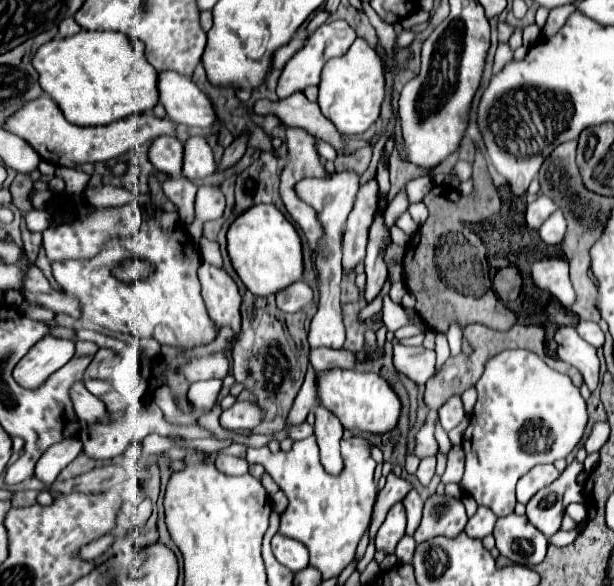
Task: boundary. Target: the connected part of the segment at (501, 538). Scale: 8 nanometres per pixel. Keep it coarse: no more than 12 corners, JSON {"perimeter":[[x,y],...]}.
{"perimeter":[[526,516],[494,526],[496,548],[514,564],[540,564],[548,540]]}

